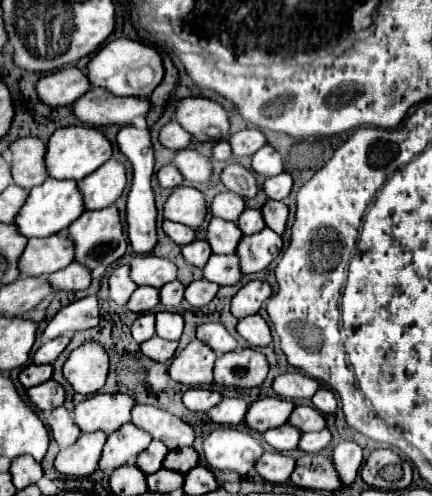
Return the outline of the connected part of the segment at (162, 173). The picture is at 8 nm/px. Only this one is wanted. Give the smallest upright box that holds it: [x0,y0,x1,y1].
[157,163,183,189]

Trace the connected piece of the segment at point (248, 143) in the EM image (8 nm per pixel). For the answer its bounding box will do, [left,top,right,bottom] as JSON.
[229,129,265,157]

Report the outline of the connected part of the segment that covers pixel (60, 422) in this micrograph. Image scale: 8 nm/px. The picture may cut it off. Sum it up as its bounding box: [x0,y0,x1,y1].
[47,407,79,449]

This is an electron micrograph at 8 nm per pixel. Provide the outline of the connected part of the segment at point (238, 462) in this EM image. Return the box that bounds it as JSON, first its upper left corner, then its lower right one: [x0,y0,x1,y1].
[203,429,263,475]

